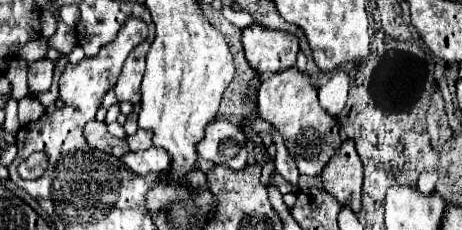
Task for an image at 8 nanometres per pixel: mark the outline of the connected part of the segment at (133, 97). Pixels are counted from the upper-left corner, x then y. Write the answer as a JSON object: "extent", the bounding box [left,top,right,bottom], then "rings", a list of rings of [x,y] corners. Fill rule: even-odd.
{"extent":[114,32,152,104],"rings":[[[152,32],[148,34],[148,38],[144,42],[140,42],[128,54],[124,68],[118,76],[118,82],[114,86],[118,102],[132,102],[132,104],[140,102],[140,82],[144,76],[144,58],[146,58],[146,52],[150,48],[150,42],[152,42]]]}

